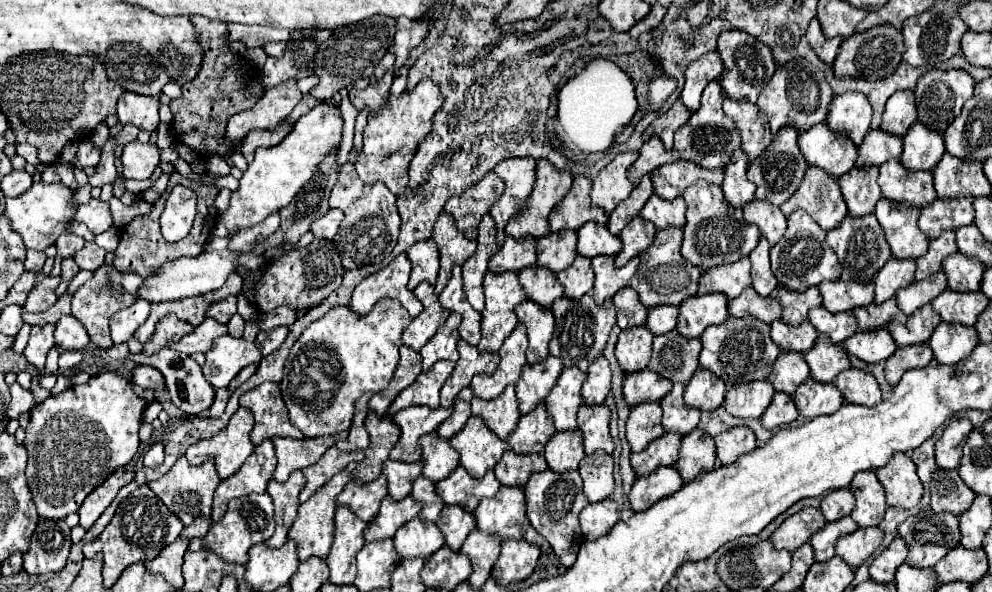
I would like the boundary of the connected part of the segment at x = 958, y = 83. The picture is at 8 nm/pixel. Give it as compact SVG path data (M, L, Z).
M929 70L917 80L915 98L917 98L917 116L923 124L939 134L961 114L963 104L973 96L975 80L965 70Z

